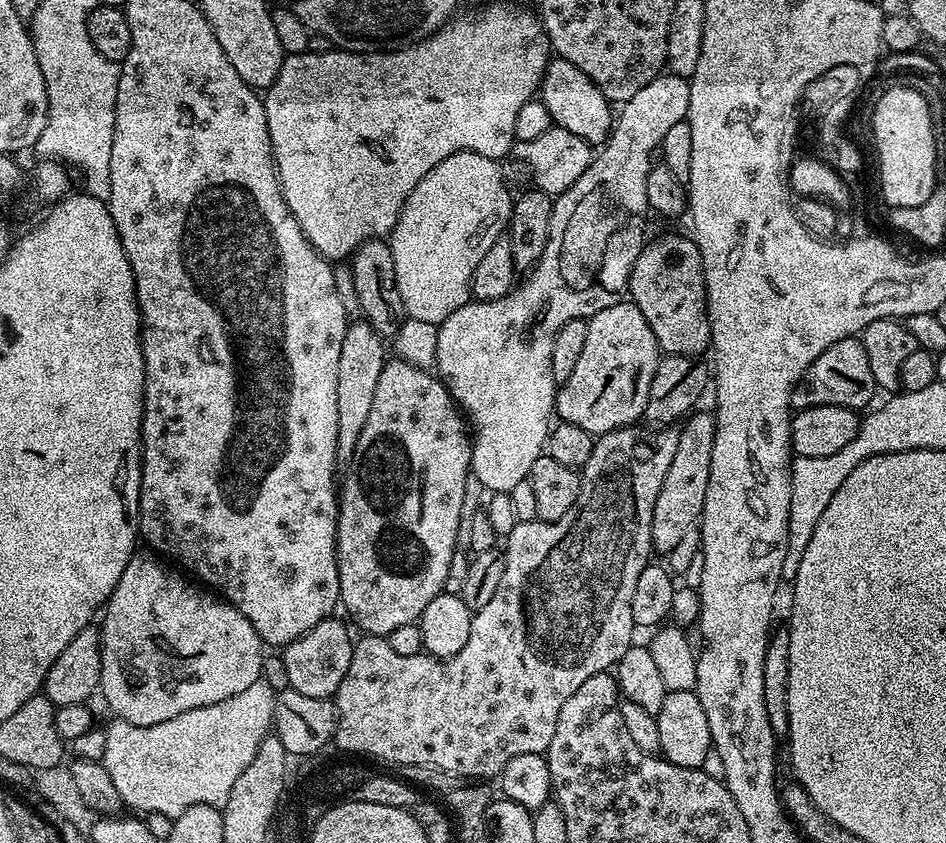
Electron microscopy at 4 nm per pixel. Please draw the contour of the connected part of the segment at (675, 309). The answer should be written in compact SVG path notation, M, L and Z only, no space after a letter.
M691 235L649 239L638 254L628 279L627 295L642 310L661 353L699 357L712 343L708 299L702 270L702 254Z

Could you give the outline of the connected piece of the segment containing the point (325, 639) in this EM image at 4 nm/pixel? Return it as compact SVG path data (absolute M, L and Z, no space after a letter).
M336 619L318 622L318 626L306 630L306 634L283 645L282 655L286 662L288 687L298 690L298 694L306 694L306 698L327 700L335 697L342 678L346 678L346 670L350 670L354 636L348 633L347 623L344 625Z

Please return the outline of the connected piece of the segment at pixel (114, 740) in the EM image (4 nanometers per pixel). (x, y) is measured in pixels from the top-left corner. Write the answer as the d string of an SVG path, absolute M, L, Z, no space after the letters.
M264 679L254 681L242 694L214 702L214 706L198 706L178 714L178 718L166 718L154 726L134 726L130 722L116 718L106 728L106 754L103 766L118 790L121 805L128 804L140 814L166 814L173 818L182 815L190 806L205 804L211 808L220 808L230 798L230 789L234 781L242 775L242 770L250 766L258 746L262 746L264 737L273 731L272 714L276 705L276 692L270 682Z

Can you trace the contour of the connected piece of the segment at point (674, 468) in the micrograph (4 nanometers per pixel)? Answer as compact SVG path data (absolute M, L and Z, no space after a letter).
M696 410L683 421L679 429L678 450L674 450L674 462L666 470L662 490L658 490L658 502L654 502L652 519L652 547L657 553L670 554L686 534L700 523L700 515L706 502L706 482L710 482L710 454L714 454L714 430L716 417L711 411Z

